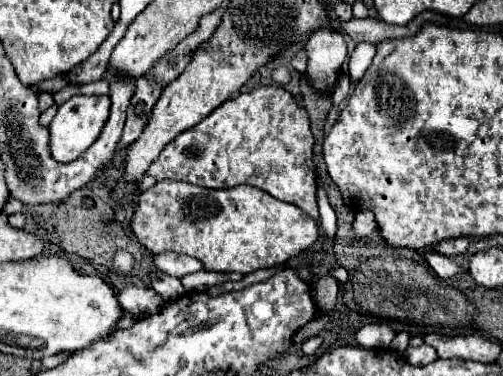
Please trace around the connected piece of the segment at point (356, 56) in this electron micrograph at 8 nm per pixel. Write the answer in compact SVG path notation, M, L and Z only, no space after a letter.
M356 46L354 52L350 54L350 62L348 62L348 72L352 76L352 80L360 81L364 76L364 72L368 70L372 58L374 58L376 48L374 46Z

